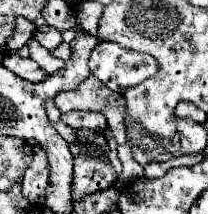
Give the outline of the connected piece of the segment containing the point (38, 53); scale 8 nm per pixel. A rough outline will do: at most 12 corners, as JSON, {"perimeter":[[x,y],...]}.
{"perimeter":[[28,39],[30,59],[46,73],[56,73],[64,61],[52,57],[40,43]]}

